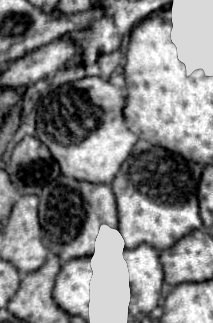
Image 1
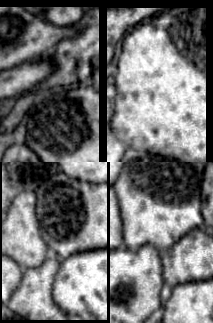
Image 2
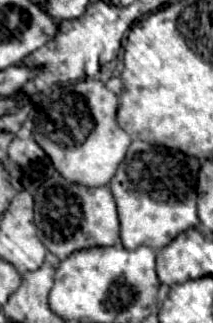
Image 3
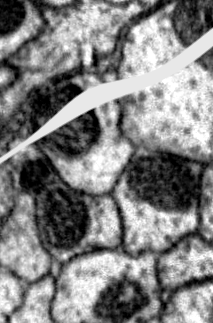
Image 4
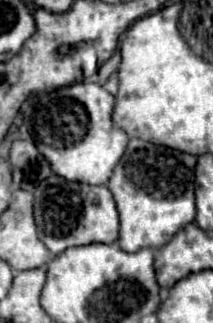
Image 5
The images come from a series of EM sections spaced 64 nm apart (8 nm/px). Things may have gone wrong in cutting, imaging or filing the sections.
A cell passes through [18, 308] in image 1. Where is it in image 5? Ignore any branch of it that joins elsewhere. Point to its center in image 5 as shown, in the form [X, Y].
[23, 307]

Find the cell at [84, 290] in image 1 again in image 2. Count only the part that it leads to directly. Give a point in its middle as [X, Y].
[118, 290]

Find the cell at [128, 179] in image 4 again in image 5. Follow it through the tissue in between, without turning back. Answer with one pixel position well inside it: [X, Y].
[154, 186]

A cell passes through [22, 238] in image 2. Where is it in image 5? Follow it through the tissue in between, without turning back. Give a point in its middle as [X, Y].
[14, 240]

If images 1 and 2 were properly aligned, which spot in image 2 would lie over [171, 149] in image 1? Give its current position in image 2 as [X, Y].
[163, 153]

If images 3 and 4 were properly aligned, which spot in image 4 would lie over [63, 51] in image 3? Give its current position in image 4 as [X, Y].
[58, 42]

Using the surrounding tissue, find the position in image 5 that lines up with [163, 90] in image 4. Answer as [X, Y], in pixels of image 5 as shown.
[160, 83]

